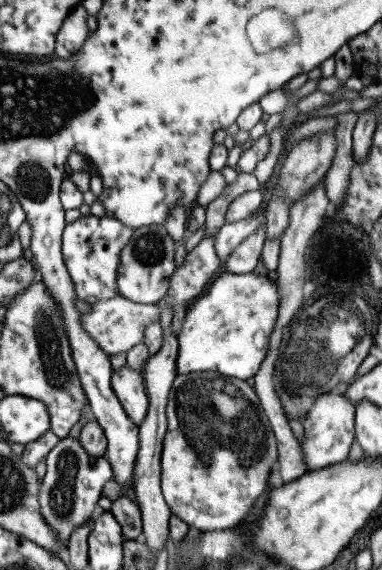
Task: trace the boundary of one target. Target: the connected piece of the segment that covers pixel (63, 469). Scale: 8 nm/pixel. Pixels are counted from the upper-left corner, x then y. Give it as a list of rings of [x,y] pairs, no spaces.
[[[69,435],[60,438],[45,455],[44,461],[47,468],[40,479],[37,493],[39,512],[46,525],[55,531],[57,539],[66,546],[73,529],[89,521],[96,501],[101,497],[102,486],[109,479],[113,479],[112,468],[106,457],[90,457],[79,446],[77,437]]]

